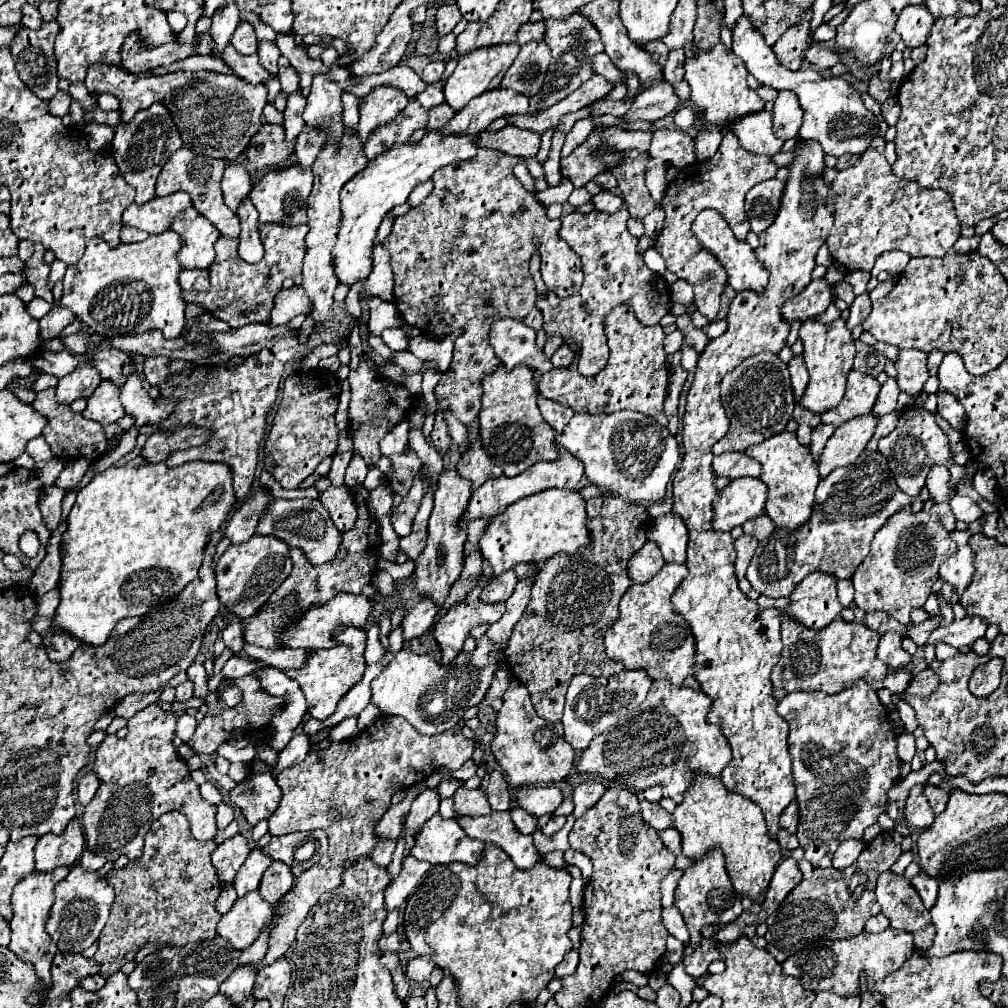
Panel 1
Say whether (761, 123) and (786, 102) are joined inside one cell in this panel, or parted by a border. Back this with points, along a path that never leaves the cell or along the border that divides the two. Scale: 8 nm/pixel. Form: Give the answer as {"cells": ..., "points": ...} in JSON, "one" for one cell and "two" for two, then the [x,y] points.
{"cells":"two","points":[[772,113],[772,122],[775,135],[779,137],[779,139],[782,139],[784,142]]}

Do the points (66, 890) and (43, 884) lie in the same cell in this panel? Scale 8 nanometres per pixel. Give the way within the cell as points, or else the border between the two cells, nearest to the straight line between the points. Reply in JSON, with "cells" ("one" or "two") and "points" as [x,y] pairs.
{"cells":"two","points":[[58,950],[57,944],[47,933],[46,926],[50,919],[50,910],[54,905],[55,887],[63,879],[67,878],[70,869]]}

